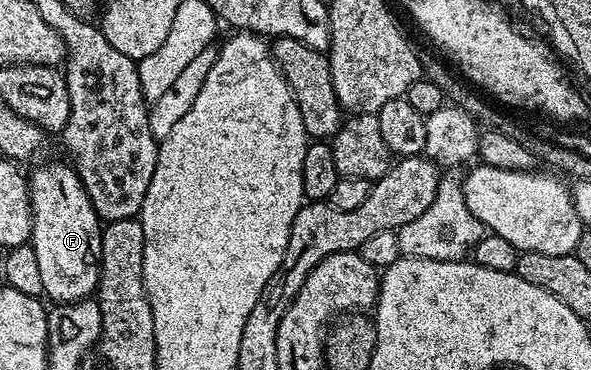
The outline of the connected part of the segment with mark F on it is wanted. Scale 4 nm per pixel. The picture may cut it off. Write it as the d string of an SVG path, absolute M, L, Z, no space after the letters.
M41 164L27 176L33 211L33 229L29 235L29 243L35 250L35 258L41 271L43 293L46 297L50 296L53 304L73 304L76 300L90 299L96 293L101 277L103 221L95 214L95 206L91 206L91 198L77 176L76 168L65 164Z

